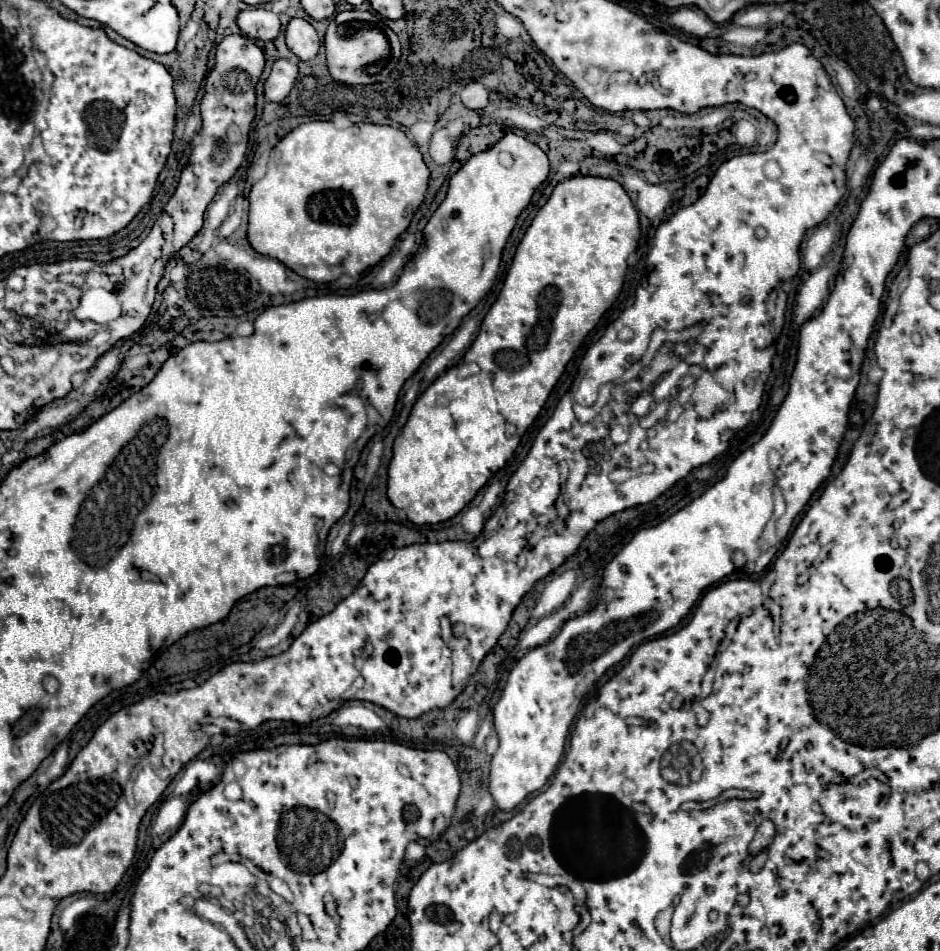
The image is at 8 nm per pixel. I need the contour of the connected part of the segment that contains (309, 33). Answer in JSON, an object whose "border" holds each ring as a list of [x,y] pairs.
{"border":[[[290,19],[286,27],[286,45],[302,61],[314,59],[320,51],[320,39],[306,19]]]}

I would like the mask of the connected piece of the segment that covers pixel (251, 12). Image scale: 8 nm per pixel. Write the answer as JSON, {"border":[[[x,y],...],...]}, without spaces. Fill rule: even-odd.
{"border":[[[246,9],[236,17],[236,25],[246,37],[258,41],[272,41],[280,33],[280,19],[268,9]]]}

